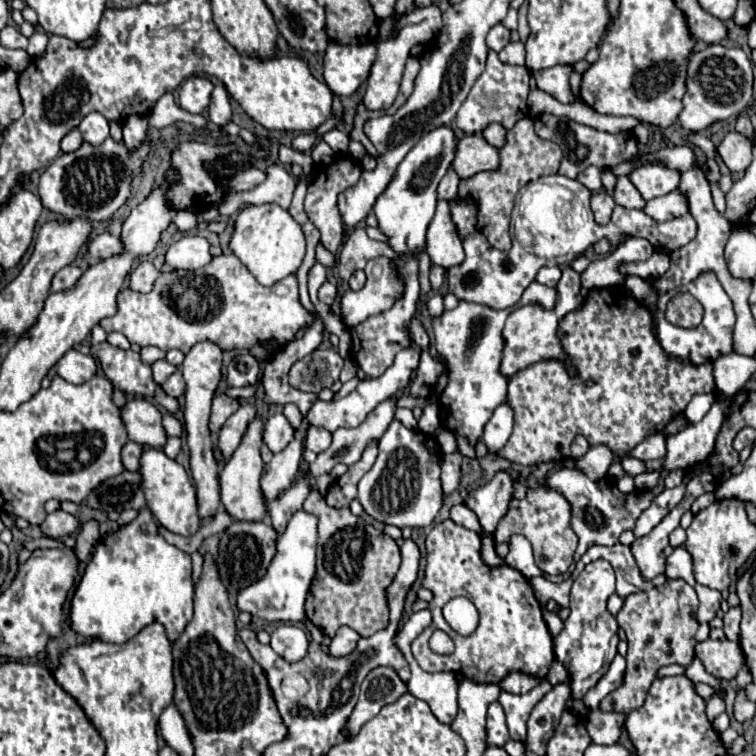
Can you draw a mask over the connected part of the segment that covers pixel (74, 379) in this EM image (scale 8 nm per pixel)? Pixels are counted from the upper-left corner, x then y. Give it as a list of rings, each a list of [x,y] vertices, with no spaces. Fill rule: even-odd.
[[[68,350],[56,364],[56,372],[70,384],[84,384],[96,374],[96,360],[78,350]]]

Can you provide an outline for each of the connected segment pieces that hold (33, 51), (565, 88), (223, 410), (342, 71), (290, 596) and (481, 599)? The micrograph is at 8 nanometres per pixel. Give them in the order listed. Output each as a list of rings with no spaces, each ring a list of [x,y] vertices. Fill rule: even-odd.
[[[36,30],[36,32],[30,36],[30,40],[28,40],[28,48],[26,48],[28,56],[30,56],[30,58],[40,58],[40,56],[44,56],[46,44],[48,44],[48,36],[46,36],[44,32]]]
[[[558,64],[552,68],[538,70],[534,74],[536,86],[540,90],[548,92],[550,96],[554,96],[556,100],[560,100],[562,104],[570,104],[570,102],[574,102],[574,94],[570,92],[570,84],[568,84],[570,72],[572,72],[572,66],[568,66],[568,64]]]
[[[216,394],[214,402],[212,402],[212,414],[210,414],[210,432],[218,432],[224,424],[224,420],[228,420],[230,414],[234,414],[238,410],[240,402],[234,398],[228,398],[226,394]]]
[[[330,42],[324,54],[324,82],[336,96],[350,96],[368,78],[376,46],[344,46]]]
[[[300,510],[292,516],[286,530],[278,536],[276,556],[272,558],[268,572],[254,584],[238,590],[236,604],[238,610],[246,610],[254,616],[260,616],[268,622],[304,622],[304,600],[310,588],[310,582],[316,572],[316,516]]]
[[[450,518],[436,524],[426,536],[426,568],[422,586],[434,594],[430,602],[432,624],[412,642],[412,654],[422,670],[460,672],[464,678],[480,684],[498,684],[510,672],[524,672],[536,678],[548,674],[554,660],[552,636],[544,624],[540,602],[536,606],[530,582],[506,564],[496,568],[486,566],[480,558],[480,536],[476,536],[476,532],[466,530]],[[456,596],[466,596],[478,608],[478,628],[470,636],[454,632],[442,616],[442,606]],[[434,630],[444,630],[454,640],[456,650],[452,654],[440,656],[430,650],[428,638]]]

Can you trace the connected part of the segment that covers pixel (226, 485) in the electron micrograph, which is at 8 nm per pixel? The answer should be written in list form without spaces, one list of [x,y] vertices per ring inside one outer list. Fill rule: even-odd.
[[[260,412],[252,418],[252,422],[248,424],[244,438],[240,442],[240,446],[234,450],[232,458],[228,458],[224,470],[220,472],[220,498],[224,508],[236,518],[236,520],[246,520],[246,522],[254,522],[254,520],[264,520],[266,516],[266,504],[264,504],[264,496],[260,492],[260,474],[264,468],[264,462],[260,458],[260,446],[262,446],[262,416]]]

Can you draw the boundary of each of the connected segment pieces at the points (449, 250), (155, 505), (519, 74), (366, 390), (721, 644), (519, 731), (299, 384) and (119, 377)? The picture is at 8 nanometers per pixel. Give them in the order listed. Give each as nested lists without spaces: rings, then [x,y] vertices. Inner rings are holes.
[[[440,200],[436,206],[436,214],[428,226],[428,240],[426,240],[426,252],[432,260],[432,264],[450,268],[460,264],[464,260],[462,240],[458,236],[456,224],[450,216],[450,204]]]
[[[144,448],[140,456],[140,476],[142,476],[142,492],[146,496],[146,504],[152,512],[152,516],[168,528],[174,534],[190,536],[200,528],[200,518],[198,518],[198,504],[196,504],[196,490],[190,482],[188,472],[172,458],[168,458],[162,450],[158,448]]]
[[[490,50],[488,60],[486,60],[486,70],[476,80],[474,88],[470,90],[468,98],[462,102],[462,106],[456,114],[456,126],[460,130],[464,130],[466,134],[478,134],[492,122],[498,122],[506,130],[510,130],[520,118],[526,116],[527,97],[530,91],[529,81],[530,76],[528,76],[526,68],[502,64],[498,60],[498,54],[494,50]]]
[[[404,348],[396,360],[394,360],[394,366],[388,368],[388,372],[384,372],[380,378],[372,380],[372,378],[366,378],[358,384],[358,388],[354,392],[350,392],[346,398],[342,400],[332,400],[332,402],[316,402],[312,406],[312,410],[308,412],[308,422],[314,424],[314,426],[322,426],[330,432],[338,430],[338,428],[356,428],[358,424],[364,422],[364,418],[368,416],[368,412],[372,412],[372,408],[376,408],[380,402],[384,402],[386,398],[394,396],[398,390],[406,388],[410,384],[410,378],[412,378],[412,372],[416,370],[418,366],[418,358],[420,358],[420,350],[416,348]]]
[[[704,640],[696,644],[696,656],[704,664],[706,672],[720,678],[720,680],[730,680],[736,678],[740,672],[744,658],[740,652],[738,642],[732,640]]]
[[[542,680],[536,688],[532,688],[526,694],[510,694],[510,692],[500,692],[498,702],[502,704],[506,712],[506,724],[510,730],[510,738],[516,741],[524,741],[527,734],[527,721],[532,708],[540,702],[540,698],[552,688],[548,680]]]
[[[314,350],[304,360],[298,360],[290,368],[290,386],[302,392],[318,394],[322,388],[330,388],[344,366],[344,360],[336,350]]]
[[[102,342],[96,346],[96,358],[106,374],[106,378],[130,396],[152,398],[156,384],[150,376],[150,366],[140,360],[140,354],[132,350],[120,350]]]

